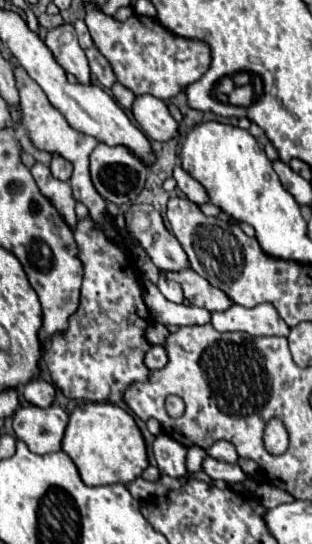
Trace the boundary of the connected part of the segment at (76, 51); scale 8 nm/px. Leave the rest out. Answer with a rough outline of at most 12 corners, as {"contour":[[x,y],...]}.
{"contour":[[72,24],[44,42],[66,72],[90,84],[88,60]]}

